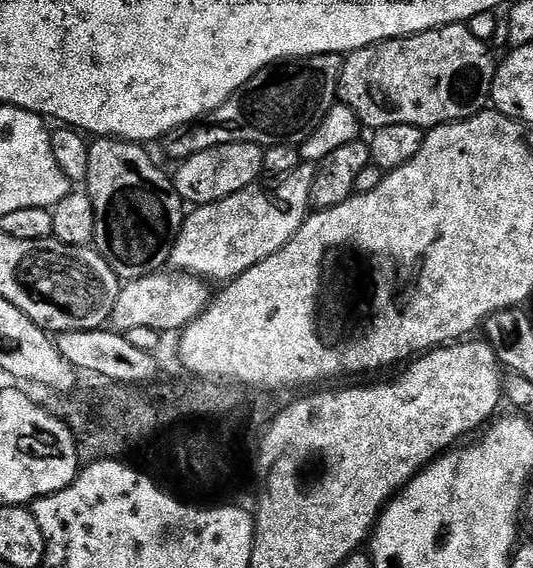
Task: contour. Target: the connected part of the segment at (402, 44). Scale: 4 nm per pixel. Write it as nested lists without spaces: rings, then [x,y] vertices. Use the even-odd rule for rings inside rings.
[[[463,23],[442,25],[440,29],[414,33],[411,37],[394,37],[391,41],[367,45],[342,58],[343,66],[337,72],[337,97],[371,131],[394,125],[415,125],[426,131],[438,125],[467,121],[491,105],[491,88],[497,68],[497,57],[491,54],[491,48]],[[427,37],[435,37],[435,45],[427,45]]]

